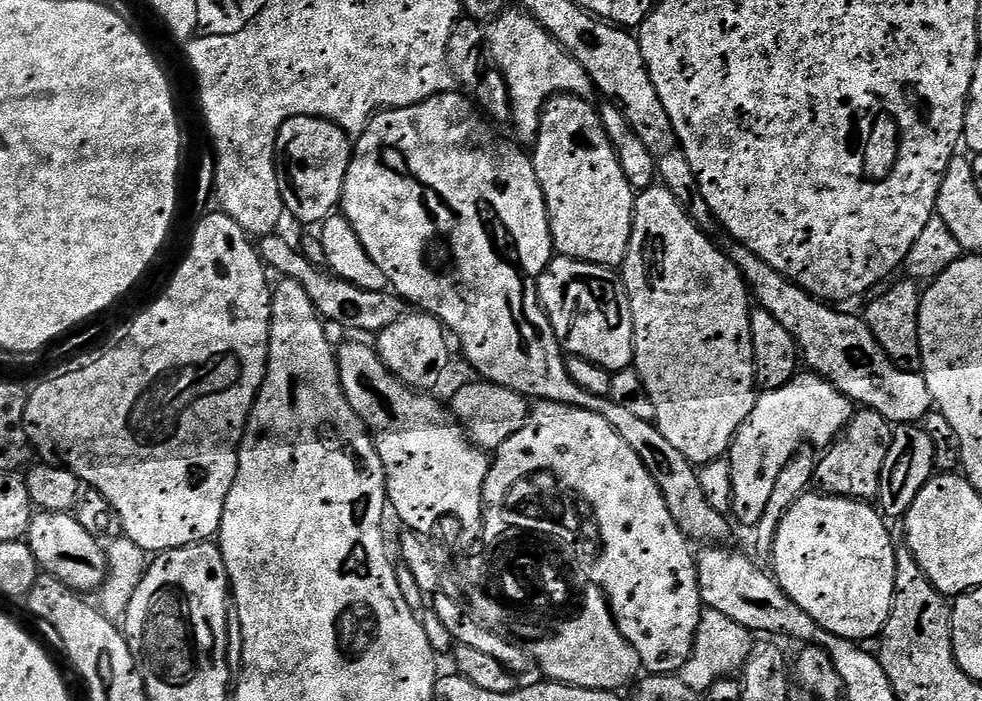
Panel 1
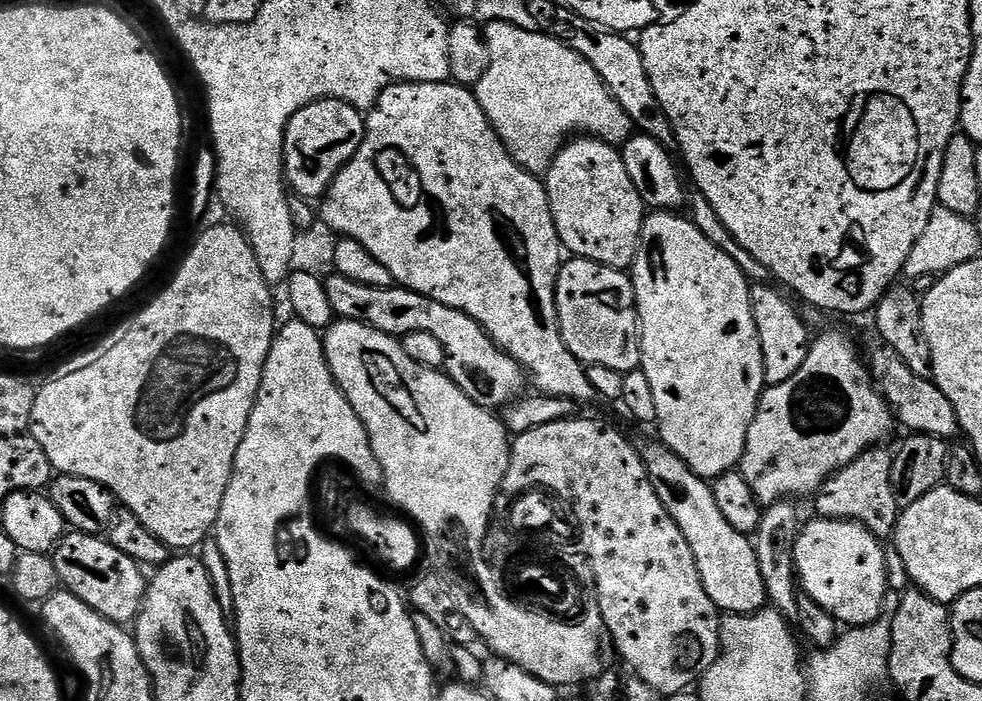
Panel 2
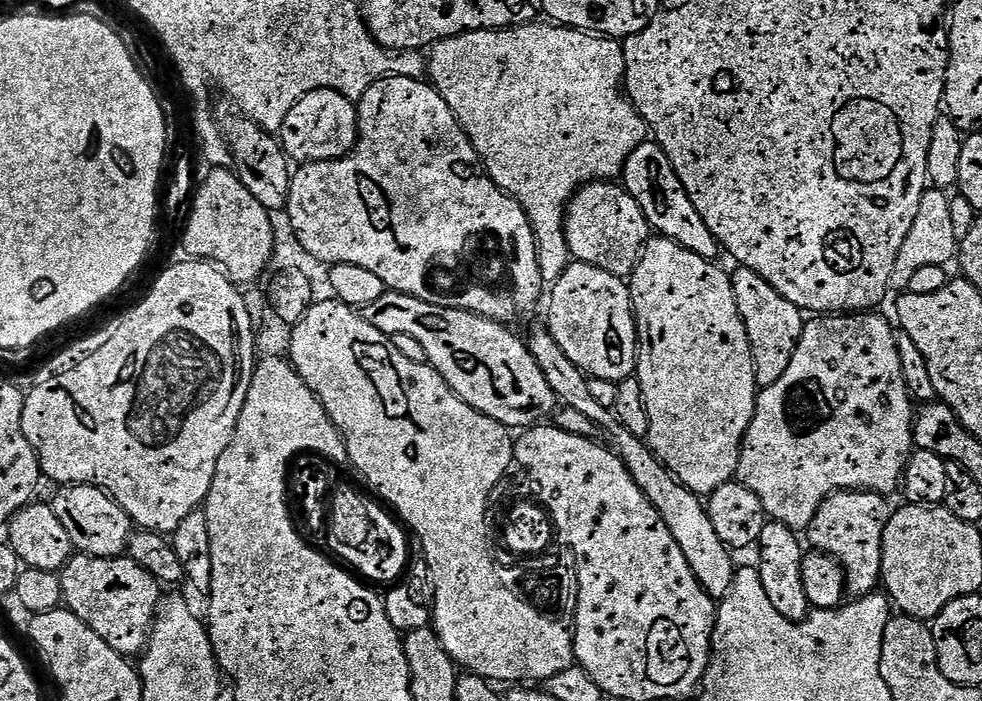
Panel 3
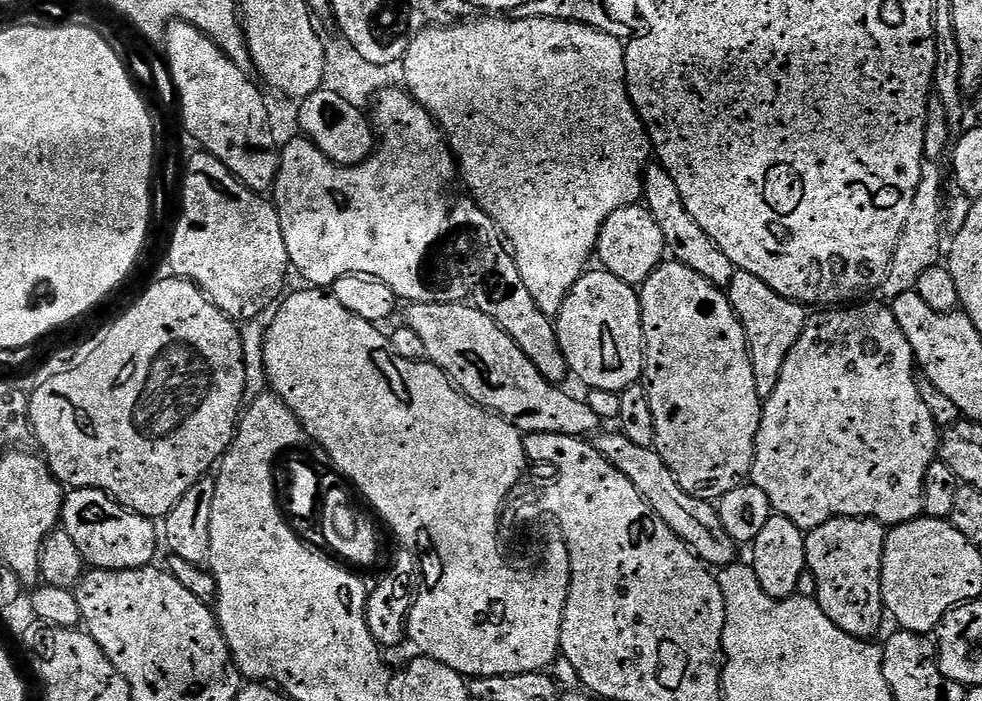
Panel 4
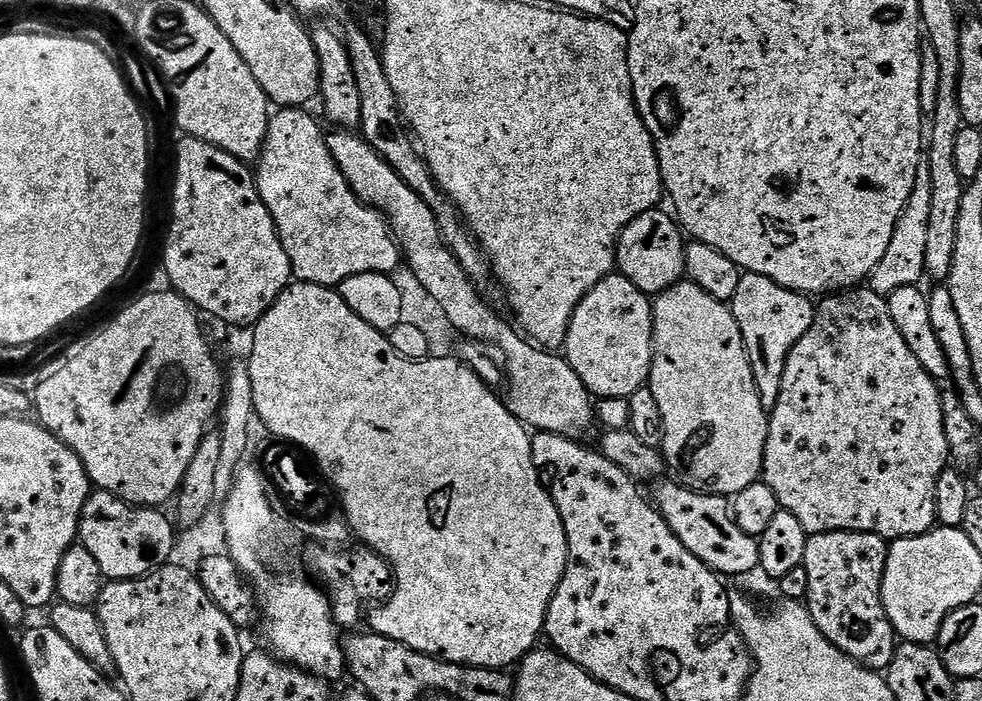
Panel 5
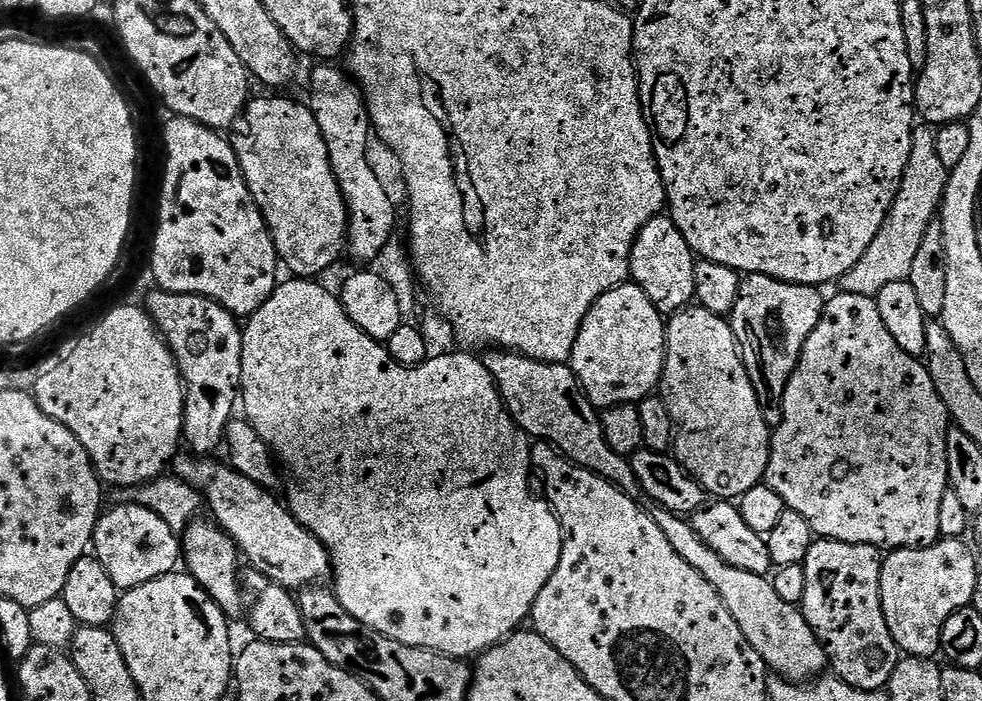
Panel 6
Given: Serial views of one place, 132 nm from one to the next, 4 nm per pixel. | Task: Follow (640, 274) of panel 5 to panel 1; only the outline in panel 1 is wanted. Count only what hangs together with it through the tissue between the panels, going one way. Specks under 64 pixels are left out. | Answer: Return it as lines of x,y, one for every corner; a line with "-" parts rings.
561,94
553,96
544,105
544,112
538,121
540,133
534,141
536,152
531,153
532,165
544,191
553,249
559,255
568,256
572,260
616,270
623,265
630,246
636,196
630,182
626,182
626,174
622,174
618,154
600,121
597,105
592,105
592,102
583,96

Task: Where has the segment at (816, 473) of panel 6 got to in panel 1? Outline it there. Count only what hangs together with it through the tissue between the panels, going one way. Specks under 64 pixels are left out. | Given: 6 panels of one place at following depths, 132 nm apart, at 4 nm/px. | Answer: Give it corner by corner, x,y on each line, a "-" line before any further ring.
797,374
793,376
792,382
782,386
773,392
760,392
756,398
756,405
750,410
746,422
736,431
732,440
732,447
726,453
726,459
732,471
732,507
731,515
736,515
735,523
754,526
766,508
766,502
774,491
774,482
777,481
783,467
790,462
791,458
801,448
815,446
817,449
827,449
828,445
844,431
844,428
851,422
854,415
854,405
847,400
841,392
815,374

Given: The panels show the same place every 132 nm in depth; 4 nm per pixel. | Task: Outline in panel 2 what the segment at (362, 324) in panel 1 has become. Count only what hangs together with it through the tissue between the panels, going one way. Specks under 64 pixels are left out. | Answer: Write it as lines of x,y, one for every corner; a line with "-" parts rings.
339,274
323,281
329,306
335,317
370,325
379,332
402,338
412,332
430,333
443,348
445,375
460,387
462,394
489,410
499,409
521,395
520,387
526,384
525,375
515,360
504,355
489,339
487,332
464,312
442,306
408,288
364,287

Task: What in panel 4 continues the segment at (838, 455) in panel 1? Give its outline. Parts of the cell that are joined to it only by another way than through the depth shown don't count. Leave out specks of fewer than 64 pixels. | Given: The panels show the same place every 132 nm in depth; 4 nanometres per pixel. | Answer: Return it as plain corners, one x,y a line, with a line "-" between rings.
839,516
830,522
826,522
822,526
811,529
804,538
804,563
807,571
812,573
816,580
816,595
814,599
820,603
820,609
826,614
826,618
830,618
832,622
842,630
846,630
851,636
861,638
875,637
875,632
879,630
880,623
886,620
886,609
884,599
882,598
882,586
880,585
880,575
882,574
882,554
884,553
884,538
886,535
885,525
879,520
874,520
866,516

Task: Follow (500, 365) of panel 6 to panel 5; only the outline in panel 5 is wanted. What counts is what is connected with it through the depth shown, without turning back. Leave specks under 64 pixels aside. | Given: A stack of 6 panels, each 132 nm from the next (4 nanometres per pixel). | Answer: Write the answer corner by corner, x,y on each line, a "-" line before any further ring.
332,130
332,133
330,131
327,133
326,139
338,170
342,170
342,174
354,190
354,194
363,204
367,204
369,208
374,208
384,215
392,230
392,235
396,238
396,243
400,245
406,268
413,272
419,282
426,286
427,293
438,302
439,306
442,306
453,329
457,333
462,332
469,341
483,342
488,346
496,344
497,350
504,355
502,372
506,377
506,384
508,380
506,403
512,413
519,420
523,420
529,429
536,432
553,432
559,436
568,436
571,440
580,440
592,427
597,427
594,397
582,382
582,378
578,378
578,374
568,365
568,361
563,355
537,346
531,339
521,335
515,327
512,329
490,305
484,304
479,290
476,289
479,287
468,277
466,270
462,270
458,258
454,258
451,250
445,246
442,234
438,230
438,222
434,218
434,210
430,210
430,206
426,206
426,202
422,202
422,198
418,198
418,194
414,194
414,190
410,190
410,186
406,186
406,182
402,182
402,178
398,178
398,174
366,143
363,136
352,130

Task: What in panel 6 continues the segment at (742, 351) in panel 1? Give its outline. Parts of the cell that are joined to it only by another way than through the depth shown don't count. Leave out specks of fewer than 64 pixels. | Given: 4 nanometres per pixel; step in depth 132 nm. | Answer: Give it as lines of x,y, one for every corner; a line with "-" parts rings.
689,306
680,312
671,313
666,324
666,343
664,346
664,374
662,377
662,395
668,403
670,414
677,422
676,438
674,441
674,455
683,468
685,468
696,481
704,488
705,493
714,495
716,498
723,498
732,502
746,494
746,490
753,488
755,484
761,483
768,475
768,459
772,453
772,432
768,427
764,412
758,402
758,394
750,382
750,374
746,370
743,358
740,357
740,347
736,341
736,335
731,323
725,317
718,314
710,314
710,310
699,306

